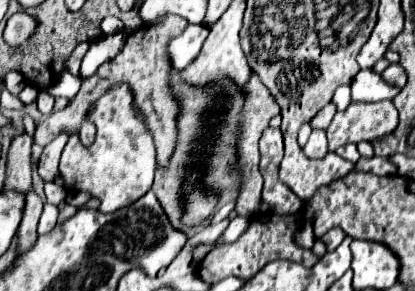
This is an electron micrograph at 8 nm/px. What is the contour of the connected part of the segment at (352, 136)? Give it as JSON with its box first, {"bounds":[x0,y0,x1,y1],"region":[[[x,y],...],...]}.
{"bounds":[328,101,398,151],"region":[[[392,101],[350,103],[346,111],[338,111],[328,125],[328,147],[336,151],[346,143],[372,141],[388,135],[398,125],[398,113]]]}

